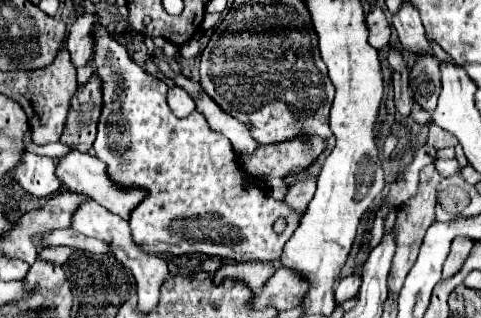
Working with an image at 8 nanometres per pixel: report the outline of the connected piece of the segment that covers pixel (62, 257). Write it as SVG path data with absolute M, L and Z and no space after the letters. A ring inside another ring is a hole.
M71 247L41 249L41 251L39 251L39 257L41 257L43 261L49 261L49 263L65 263L65 261L71 257L73 251L75 251L75 249L71 249Z

